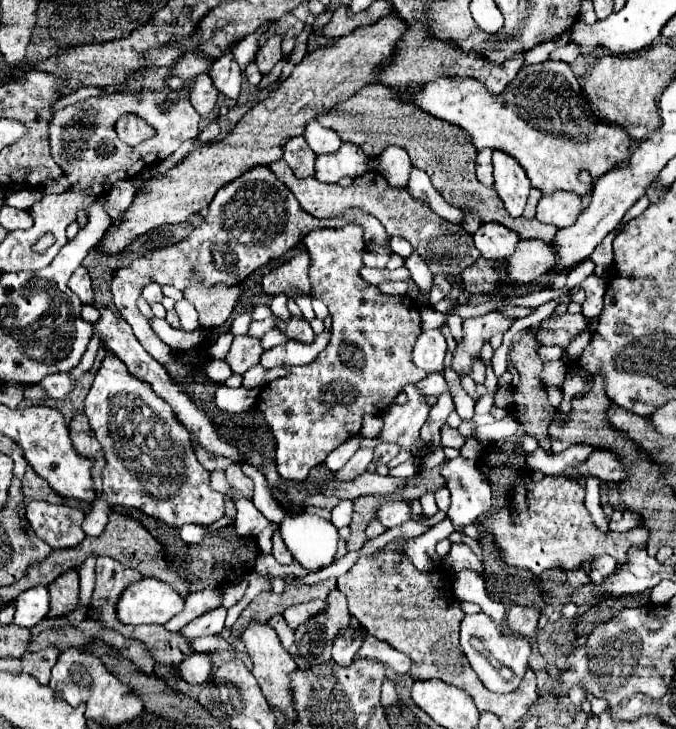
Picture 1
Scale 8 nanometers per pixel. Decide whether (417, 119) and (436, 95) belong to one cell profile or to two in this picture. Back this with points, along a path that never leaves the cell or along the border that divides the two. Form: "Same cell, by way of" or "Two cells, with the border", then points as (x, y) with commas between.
Two cells, with the border (402, 94), (409, 102), (416, 103), (418, 107), (421, 107), (421, 110), (432, 114), (435, 118), (440, 118), (461, 128)

